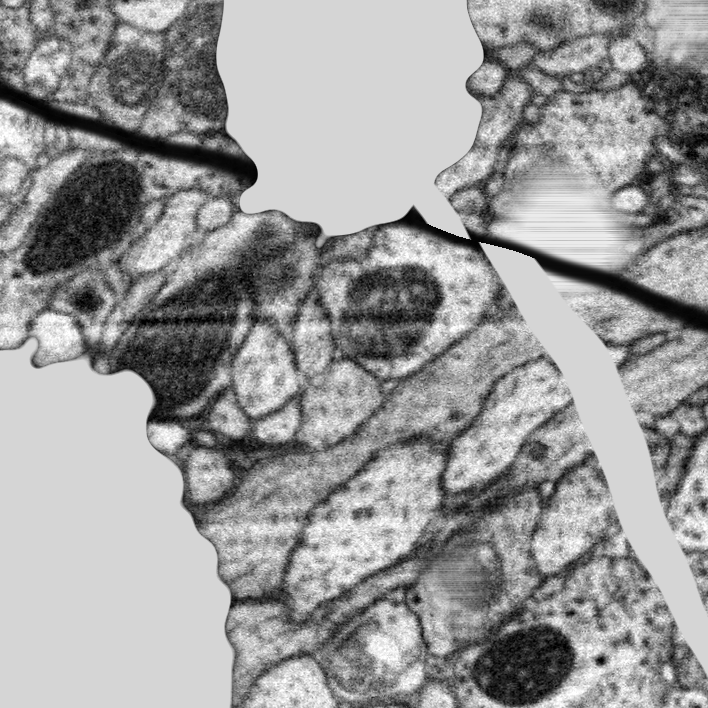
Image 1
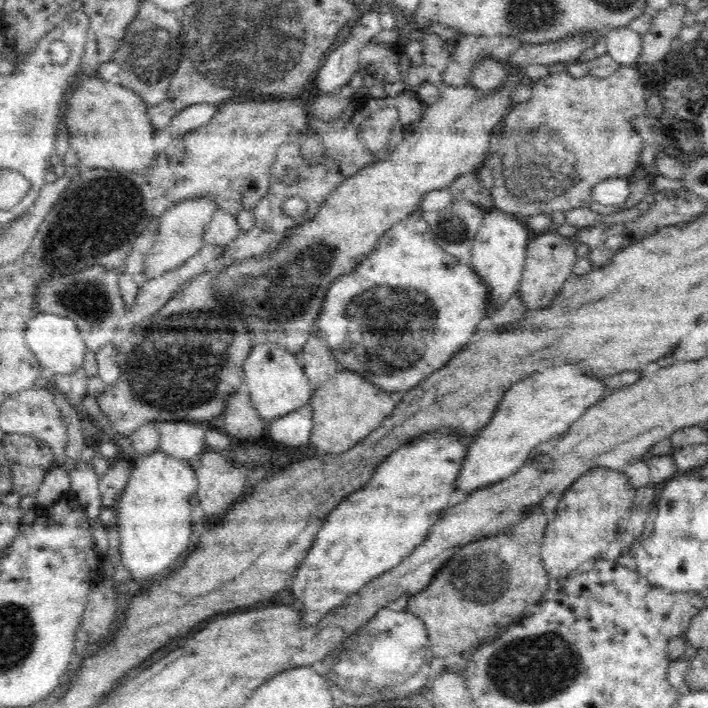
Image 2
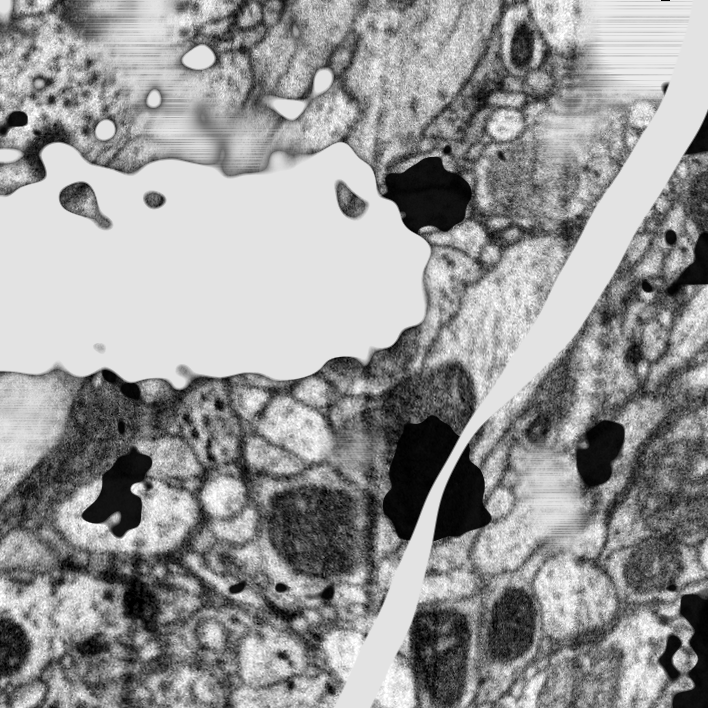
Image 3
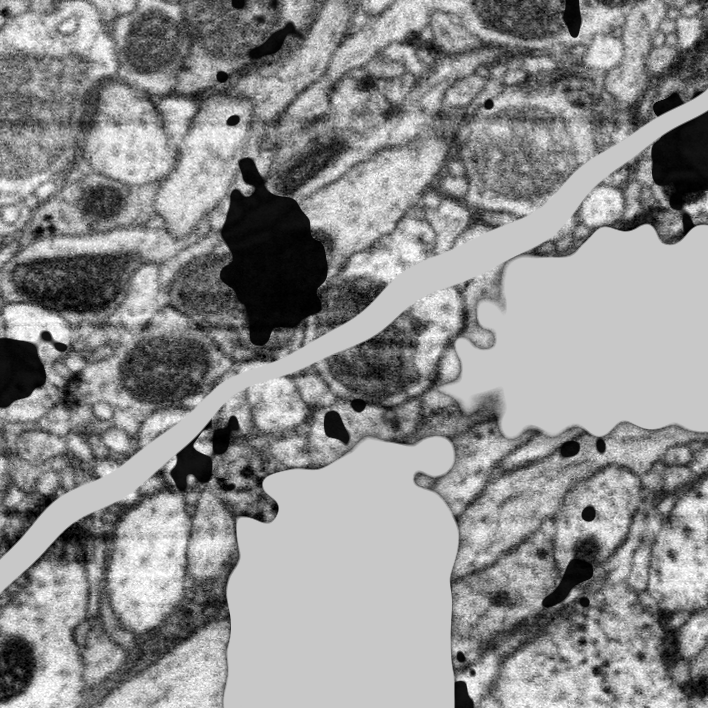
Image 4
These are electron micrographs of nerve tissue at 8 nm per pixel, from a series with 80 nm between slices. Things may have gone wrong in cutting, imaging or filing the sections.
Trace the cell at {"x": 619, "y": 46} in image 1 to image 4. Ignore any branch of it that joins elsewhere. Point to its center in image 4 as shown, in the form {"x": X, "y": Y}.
{"x": 606, "y": 51}

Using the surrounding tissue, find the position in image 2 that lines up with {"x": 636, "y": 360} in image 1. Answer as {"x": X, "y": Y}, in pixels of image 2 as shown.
{"x": 602, "y": 403}

